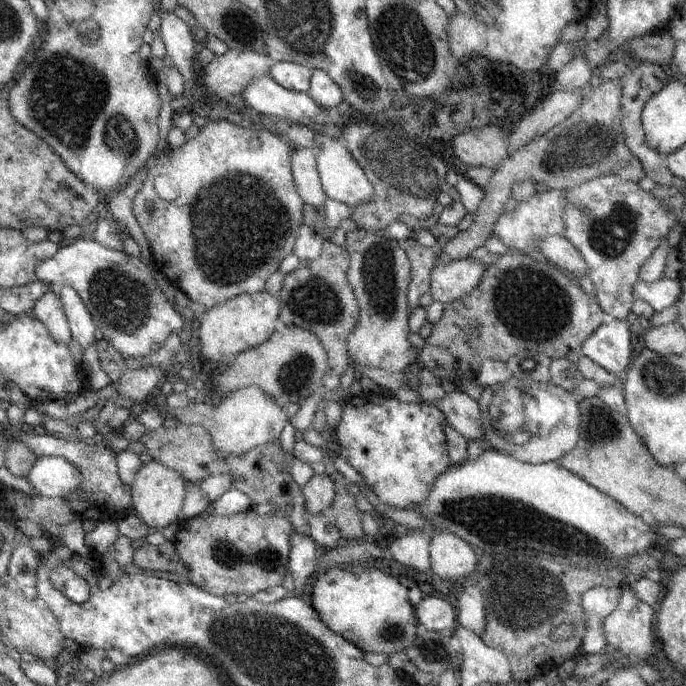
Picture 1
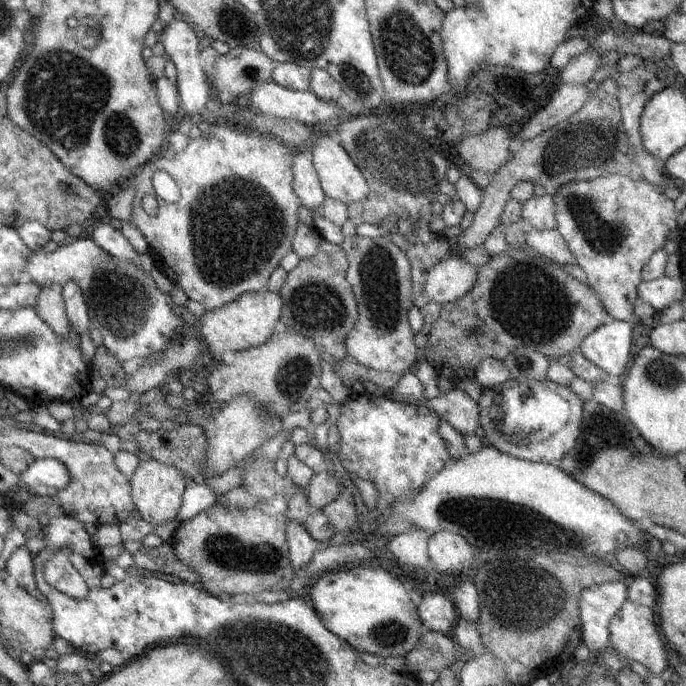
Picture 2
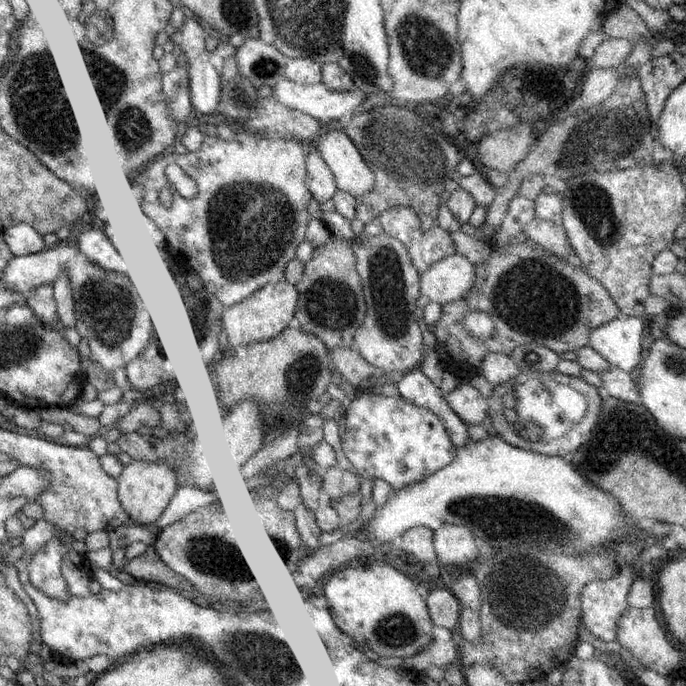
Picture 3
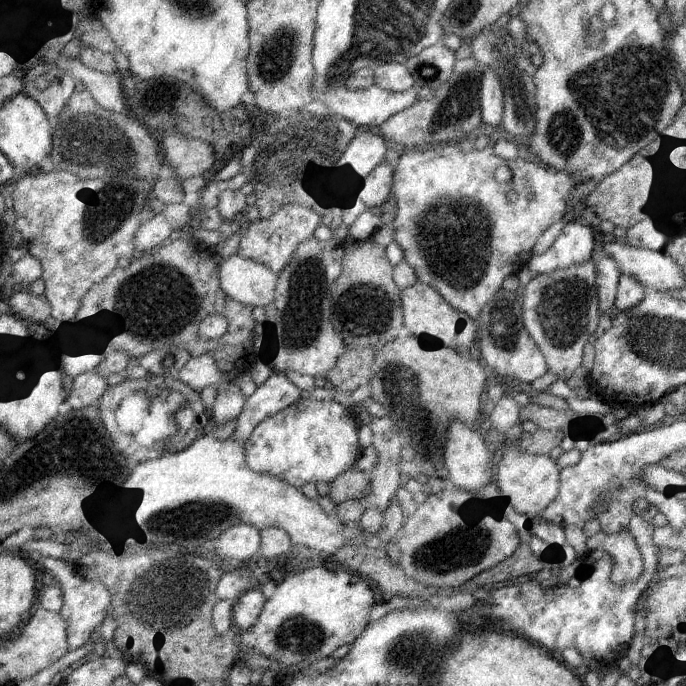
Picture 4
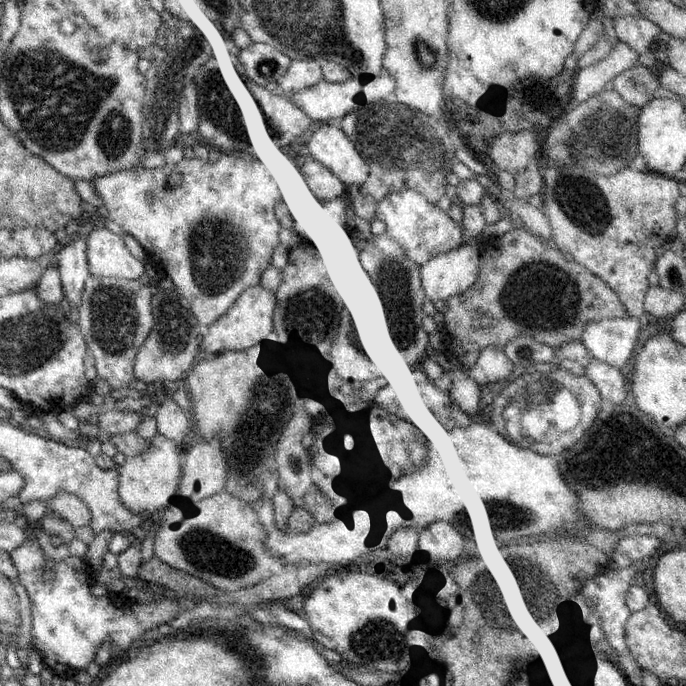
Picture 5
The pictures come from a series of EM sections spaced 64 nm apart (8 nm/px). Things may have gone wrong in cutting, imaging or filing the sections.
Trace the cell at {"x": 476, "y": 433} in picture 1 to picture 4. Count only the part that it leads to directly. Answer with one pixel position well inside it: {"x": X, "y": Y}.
{"x": 230, "y": 402}

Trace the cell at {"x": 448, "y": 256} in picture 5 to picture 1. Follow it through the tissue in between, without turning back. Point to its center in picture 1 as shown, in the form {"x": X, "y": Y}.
{"x": 448, "y": 283}

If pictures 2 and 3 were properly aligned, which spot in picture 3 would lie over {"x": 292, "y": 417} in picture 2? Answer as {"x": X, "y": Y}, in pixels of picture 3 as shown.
{"x": 303, "y": 413}

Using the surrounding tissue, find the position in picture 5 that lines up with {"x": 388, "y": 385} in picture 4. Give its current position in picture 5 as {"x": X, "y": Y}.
{"x": 286, "y": 391}

